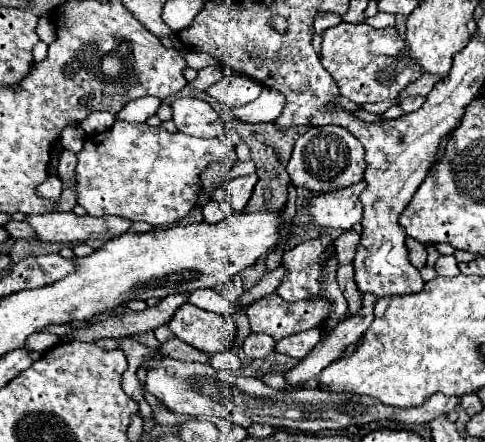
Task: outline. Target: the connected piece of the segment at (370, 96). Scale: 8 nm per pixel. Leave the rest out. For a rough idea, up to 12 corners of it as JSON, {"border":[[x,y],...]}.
{"border":[[341,22],[321,62],[355,104],[421,76],[395,28]]}

